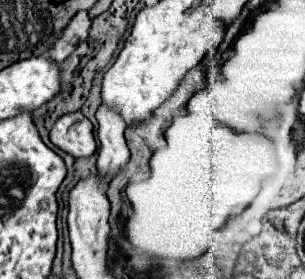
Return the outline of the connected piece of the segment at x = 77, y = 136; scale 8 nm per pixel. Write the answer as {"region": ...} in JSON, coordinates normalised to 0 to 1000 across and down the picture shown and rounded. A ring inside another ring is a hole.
{"region":[[[210,409],[164,473],[170,516],[184,516],[197,538],[236,552],[243,566],[295,559],[315,538],[308,502],[308,459],[302,437],[269,409]]]}

